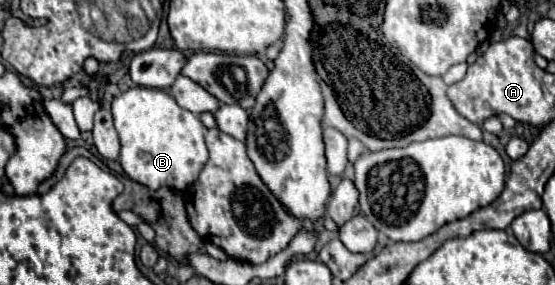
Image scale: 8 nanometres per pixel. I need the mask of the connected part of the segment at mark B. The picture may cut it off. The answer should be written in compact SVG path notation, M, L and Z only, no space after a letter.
M132 87L112 101L114 127L120 135L120 163L126 175L156 191L160 187L184 189L196 181L196 175L208 161L204 143L206 127L188 109L182 109L172 95L162 89Z

